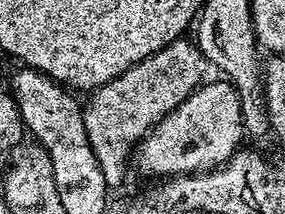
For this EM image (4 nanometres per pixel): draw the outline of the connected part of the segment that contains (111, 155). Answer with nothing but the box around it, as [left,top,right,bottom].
[87,36,203,188]

